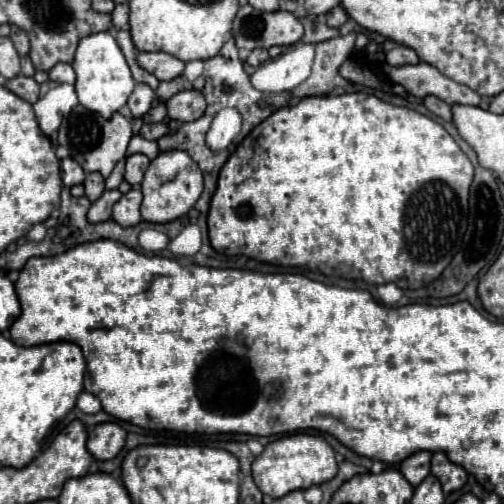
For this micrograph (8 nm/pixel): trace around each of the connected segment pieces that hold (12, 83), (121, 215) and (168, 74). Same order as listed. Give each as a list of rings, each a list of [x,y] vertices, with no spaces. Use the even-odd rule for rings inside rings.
[[[18,75],[14,79],[8,79],[6,81],[6,87],[16,93],[18,97],[22,97],[24,101],[28,103],[36,103],[38,101],[38,95],[40,95],[40,85],[32,79],[32,77],[24,77],[24,75]]]
[[[130,189],[128,193],[122,195],[122,199],[114,205],[112,209],[112,219],[122,225],[122,227],[132,227],[140,223],[140,203],[142,203],[142,193],[140,189]]]
[[[138,53],[136,61],[142,69],[152,73],[158,81],[170,81],[184,71],[184,63],[168,53]]]

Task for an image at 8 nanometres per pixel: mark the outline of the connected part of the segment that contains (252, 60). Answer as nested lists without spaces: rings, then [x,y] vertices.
[[[254,49],[250,55],[248,55],[248,59],[246,59],[246,63],[248,65],[252,65],[252,67],[260,67],[264,61],[268,61],[270,57],[268,57],[268,51],[266,49]]]

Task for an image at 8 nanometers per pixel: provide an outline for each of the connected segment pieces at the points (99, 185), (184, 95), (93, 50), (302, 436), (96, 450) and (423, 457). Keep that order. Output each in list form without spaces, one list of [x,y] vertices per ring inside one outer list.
[[[88,173],[86,181],[84,181],[84,189],[86,189],[86,197],[90,201],[96,201],[102,193],[104,193],[104,179],[100,173]]]
[[[190,89],[190,91],[180,91],[174,97],[166,101],[168,117],[178,119],[178,121],[194,121],[204,115],[206,109],[206,99],[200,91]]]
[[[100,31],[84,37],[76,49],[72,67],[76,71],[74,89],[80,105],[102,115],[104,119],[110,119],[116,111],[120,111],[126,105],[126,99],[136,85],[130,75],[128,63],[110,31]]]
[[[296,433],[280,437],[272,443],[268,443],[252,463],[252,477],[258,489],[272,497],[280,499],[292,491],[298,489],[310,489],[312,485],[322,485],[330,481],[336,475],[336,459],[332,447],[320,437],[320,435],[308,435],[308,433]]]
[[[100,423],[88,433],[88,451],[96,461],[114,459],[124,447],[126,431],[118,423]]]
[[[418,451],[400,463],[400,471],[412,487],[418,487],[418,483],[422,483],[422,479],[430,473],[430,457],[432,453]]]

